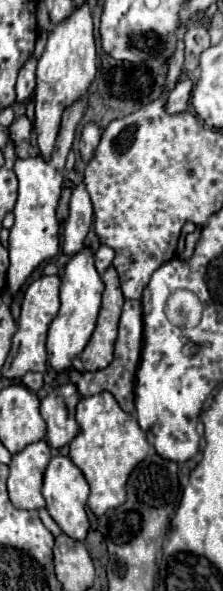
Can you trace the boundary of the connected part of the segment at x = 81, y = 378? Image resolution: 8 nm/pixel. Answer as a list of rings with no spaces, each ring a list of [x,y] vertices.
[[[126,301],[122,307],[122,317],[118,325],[118,337],[114,347],[114,361],[100,371],[94,373],[78,373],[74,369],[68,371],[72,383],[78,387],[82,397],[90,397],[102,391],[110,391],[116,401],[122,405],[122,409],[130,415],[134,415],[134,383],[136,383],[136,369],[142,355],[142,341],[144,341],[144,323],[142,323],[142,303],[140,301]]]

